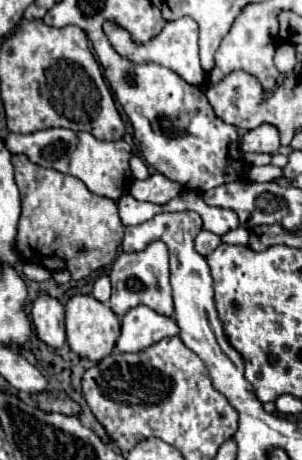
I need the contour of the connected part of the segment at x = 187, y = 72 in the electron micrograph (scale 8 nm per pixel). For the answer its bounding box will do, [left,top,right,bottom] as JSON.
[103,17,205,85]

